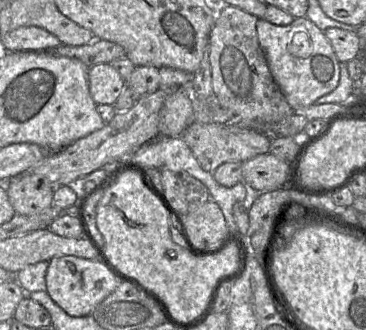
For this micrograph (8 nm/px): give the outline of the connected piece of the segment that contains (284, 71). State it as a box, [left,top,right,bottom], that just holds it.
[256,16,340,110]

